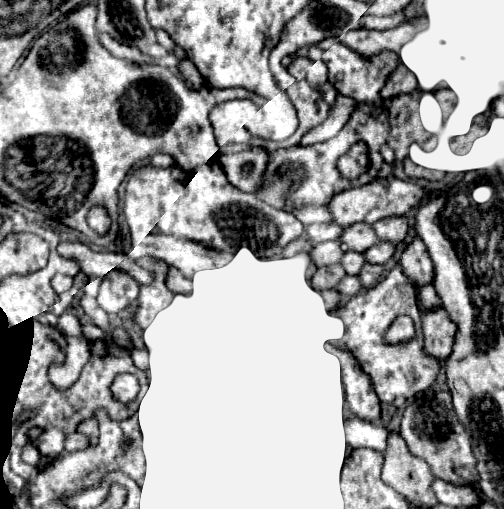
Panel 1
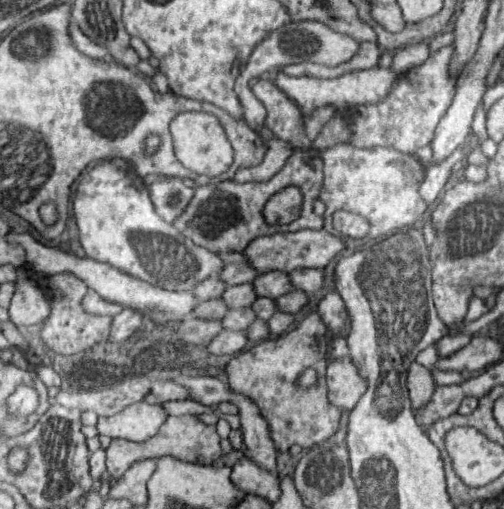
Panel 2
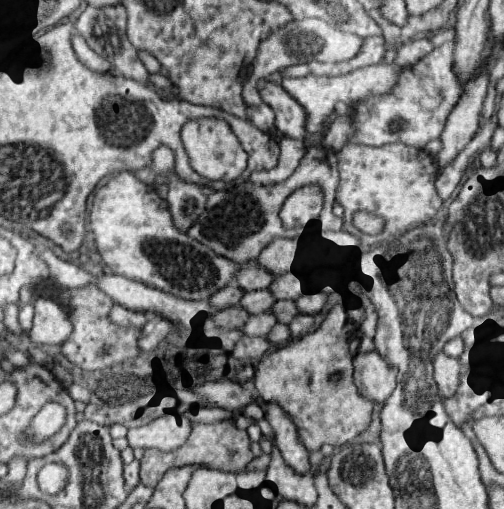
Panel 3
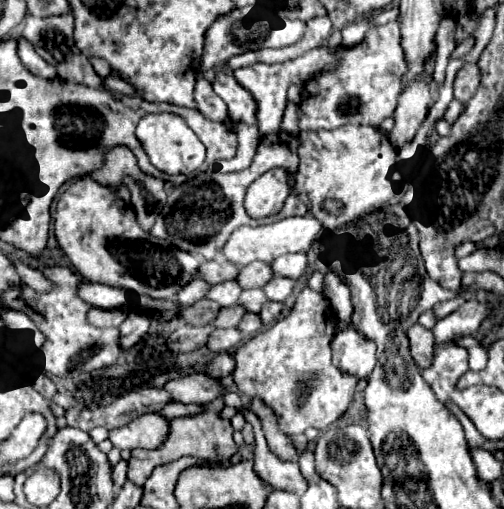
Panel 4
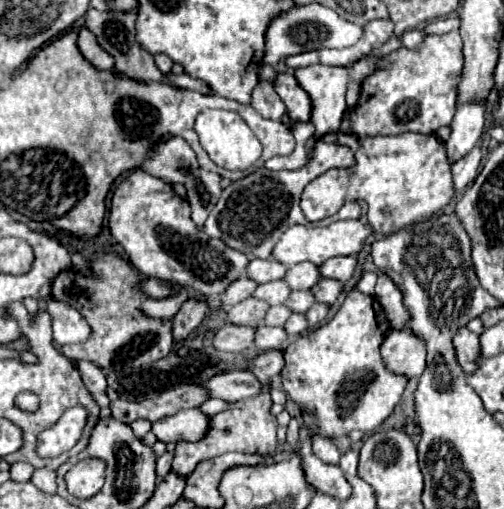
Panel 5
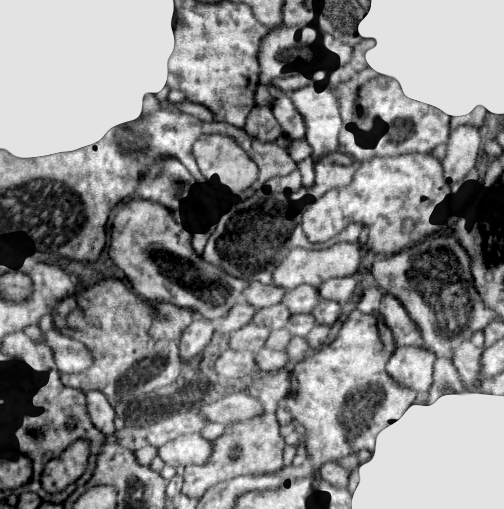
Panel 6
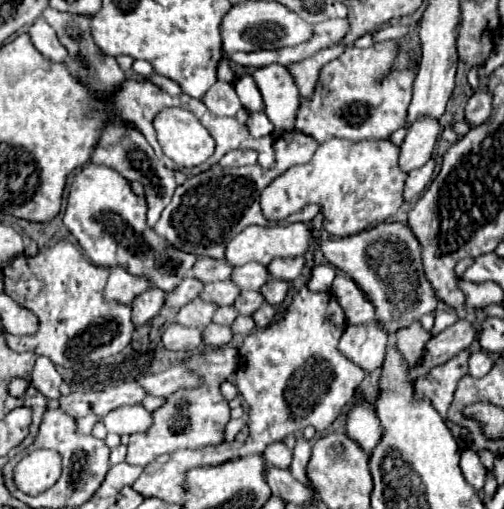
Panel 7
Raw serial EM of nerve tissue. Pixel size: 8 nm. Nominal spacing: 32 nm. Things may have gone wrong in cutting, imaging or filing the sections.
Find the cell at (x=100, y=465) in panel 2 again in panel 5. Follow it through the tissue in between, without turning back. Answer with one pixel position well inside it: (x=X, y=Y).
(x=164, y=464)

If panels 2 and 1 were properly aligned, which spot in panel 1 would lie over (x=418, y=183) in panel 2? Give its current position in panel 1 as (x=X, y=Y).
(x=485, y=120)

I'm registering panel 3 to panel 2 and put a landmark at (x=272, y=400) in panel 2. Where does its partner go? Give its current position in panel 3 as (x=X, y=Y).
(x=302, y=402)

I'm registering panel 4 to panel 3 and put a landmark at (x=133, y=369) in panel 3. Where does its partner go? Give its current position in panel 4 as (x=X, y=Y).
(x=112, y=371)

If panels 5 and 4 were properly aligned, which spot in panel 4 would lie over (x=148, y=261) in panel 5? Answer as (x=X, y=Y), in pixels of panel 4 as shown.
(x=95, y=268)

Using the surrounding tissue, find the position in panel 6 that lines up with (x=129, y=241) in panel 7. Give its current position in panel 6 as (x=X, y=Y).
(x=174, y=271)

